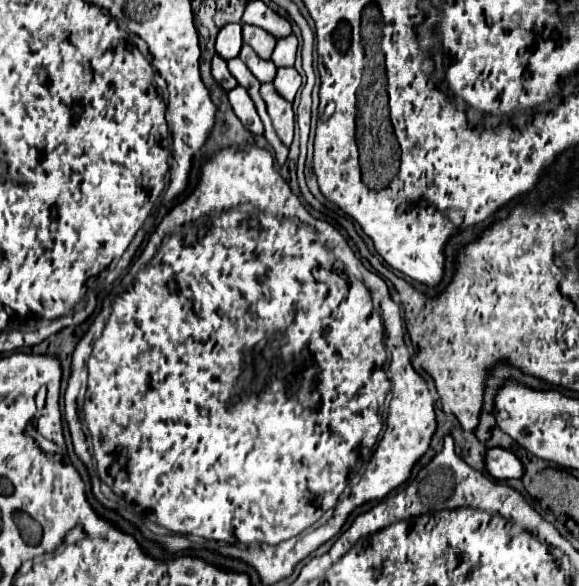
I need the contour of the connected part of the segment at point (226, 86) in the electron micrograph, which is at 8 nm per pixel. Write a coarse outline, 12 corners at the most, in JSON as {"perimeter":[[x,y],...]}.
{"perimeter":[[220,55],[212,59],[212,77],[230,91],[238,81]]}

